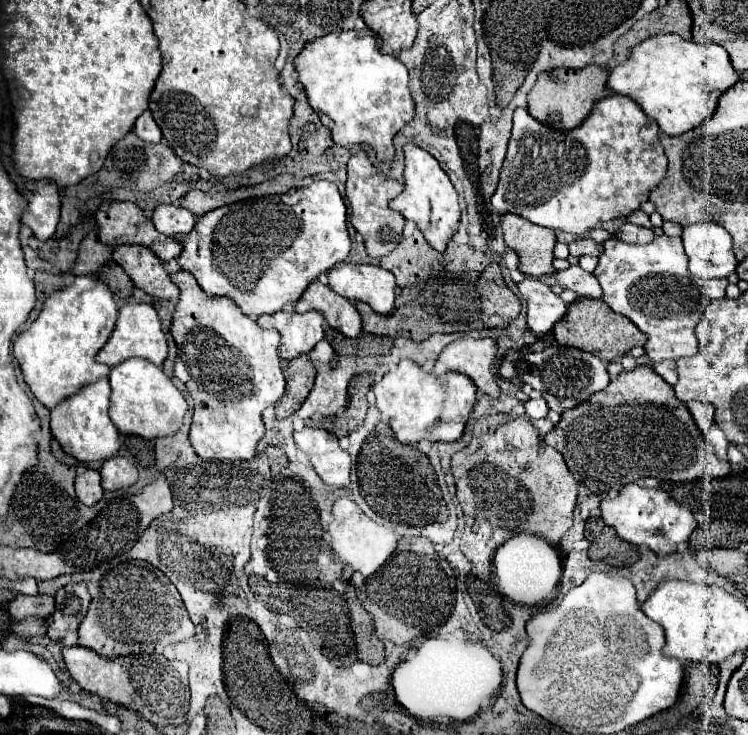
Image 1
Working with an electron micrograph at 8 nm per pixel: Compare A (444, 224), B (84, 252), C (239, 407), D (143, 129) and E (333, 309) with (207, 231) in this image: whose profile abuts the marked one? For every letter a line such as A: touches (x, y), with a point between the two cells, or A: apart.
A: apart
B: apart
C: touches (217, 295)
D: apart
E: touches (303, 292)

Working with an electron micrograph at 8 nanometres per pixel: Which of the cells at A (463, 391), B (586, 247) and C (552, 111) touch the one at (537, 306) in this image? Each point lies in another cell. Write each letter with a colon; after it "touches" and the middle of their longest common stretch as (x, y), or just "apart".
A: apart
B: apart
C: apart

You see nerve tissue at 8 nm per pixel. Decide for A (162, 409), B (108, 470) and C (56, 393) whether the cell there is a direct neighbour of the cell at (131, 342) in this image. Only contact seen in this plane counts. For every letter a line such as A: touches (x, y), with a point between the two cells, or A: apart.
A: touches (139, 358)
B: apart
C: touches (107, 341)

